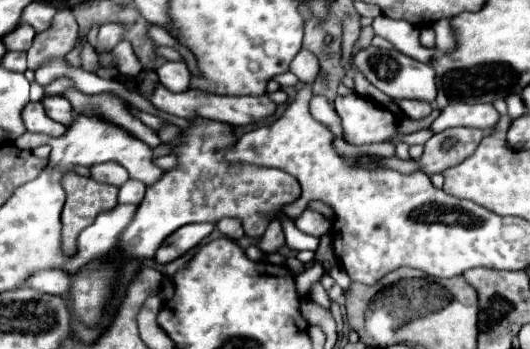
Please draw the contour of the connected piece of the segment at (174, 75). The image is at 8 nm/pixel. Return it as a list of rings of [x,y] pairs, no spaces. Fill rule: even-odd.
[[[167,61],[157,69],[157,77],[167,89],[181,93],[181,91],[189,89],[191,73],[183,61]]]

